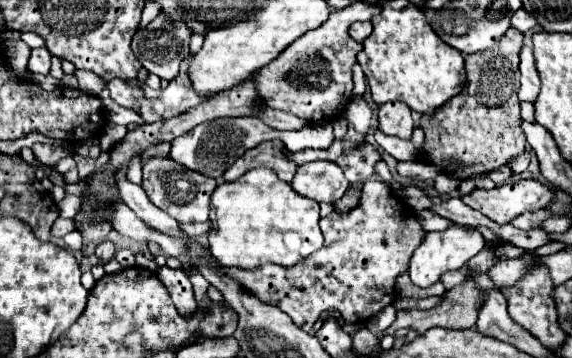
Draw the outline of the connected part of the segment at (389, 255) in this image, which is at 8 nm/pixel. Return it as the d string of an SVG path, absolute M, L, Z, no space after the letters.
M382 180L364 182L360 204L348 214L332 212L320 218L320 228L324 246L294 268L278 268L278 264L264 264L256 272L226 268L230 276L262 302L286 312L304 332L310 332L322 312L330 308L338 310L346 324L354 324L370 320L376 312L392 304L396 300L394 280L398 274L408 272L408 262L426 236L418 218Z

